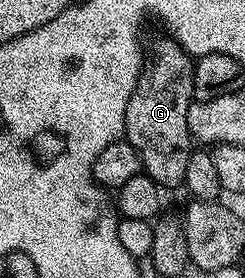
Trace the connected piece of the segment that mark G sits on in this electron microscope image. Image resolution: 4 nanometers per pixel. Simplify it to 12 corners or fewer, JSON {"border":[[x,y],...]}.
{"border":[[154,53],[126,112],[124,140],[163,190],[185,186],[194,61]]}

